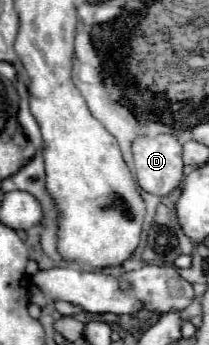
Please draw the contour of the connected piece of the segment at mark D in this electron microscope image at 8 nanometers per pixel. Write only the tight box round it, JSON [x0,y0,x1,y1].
[131,136,183,196]

